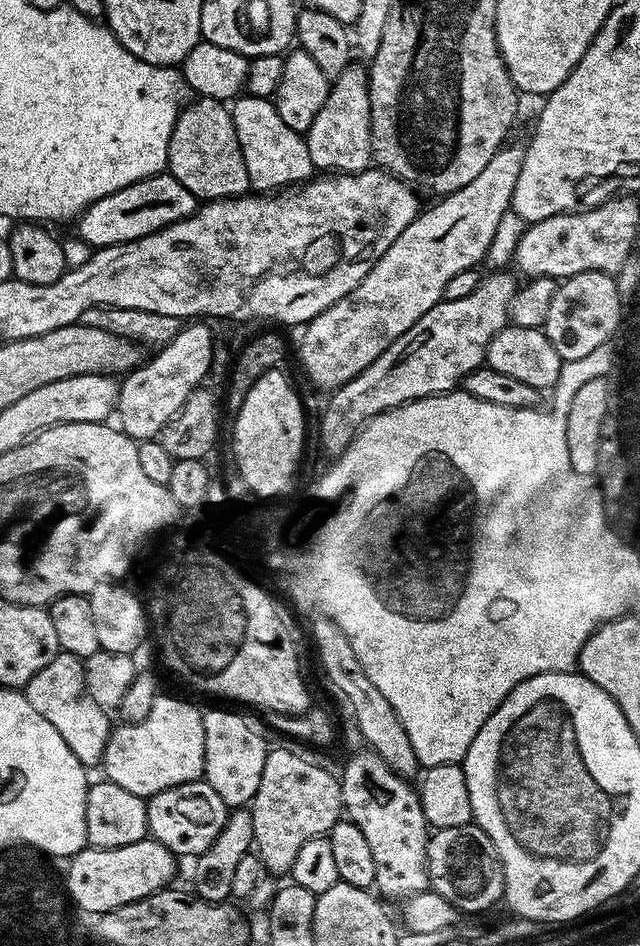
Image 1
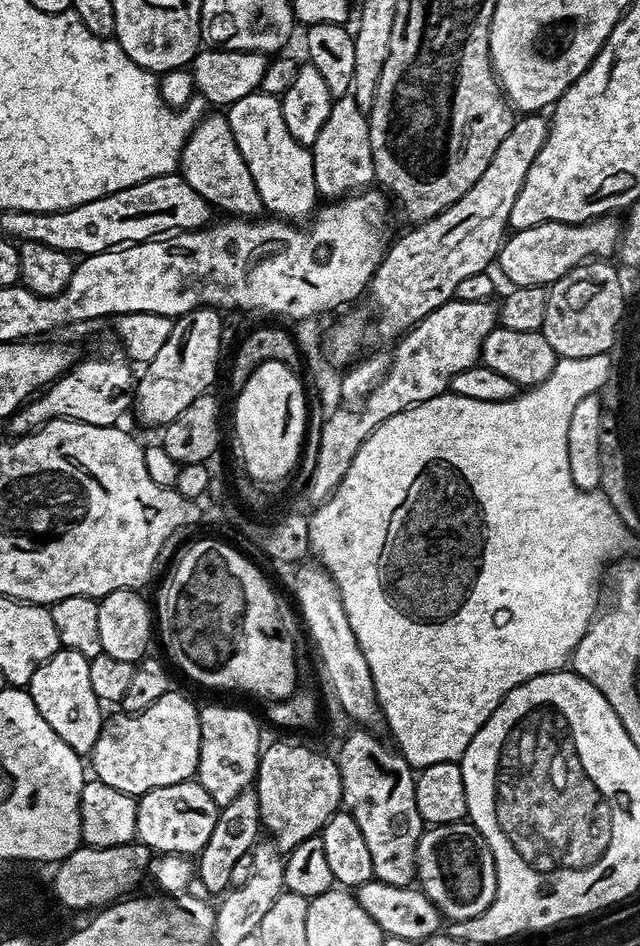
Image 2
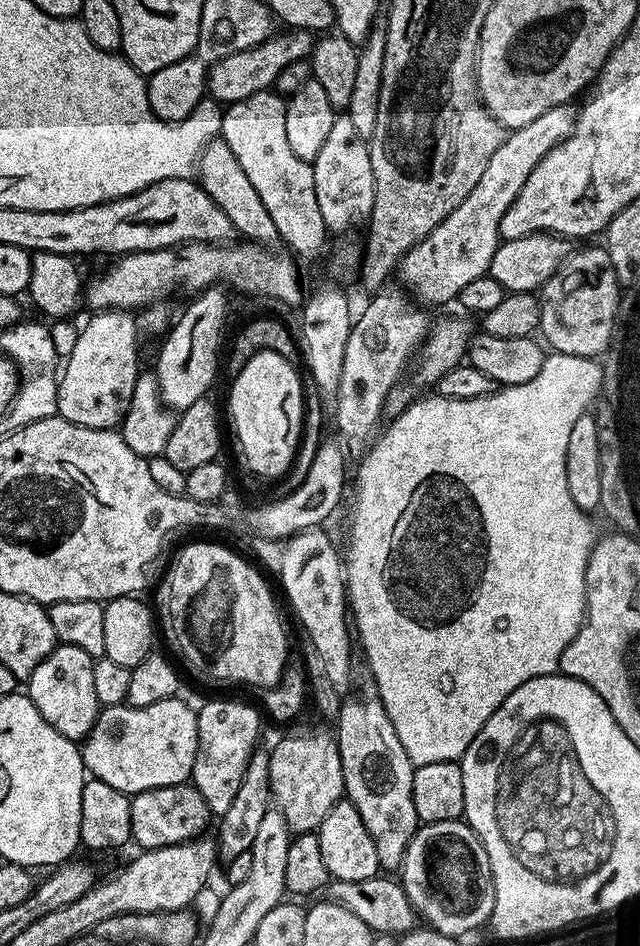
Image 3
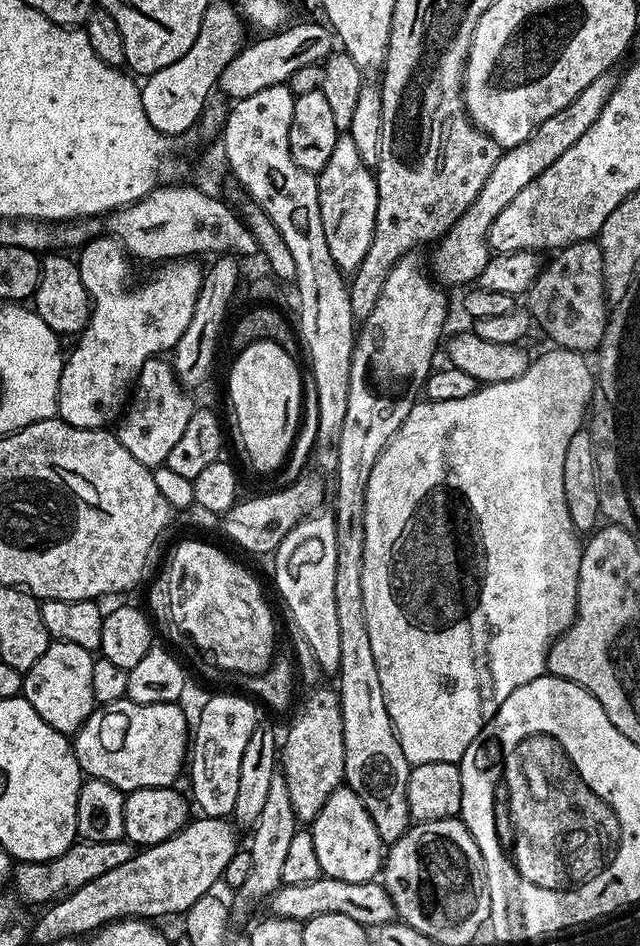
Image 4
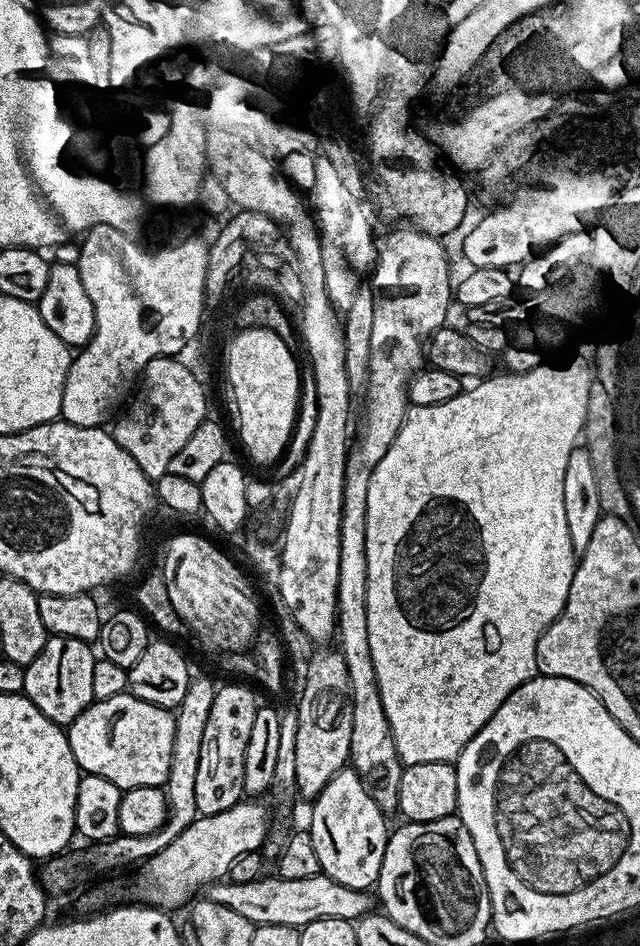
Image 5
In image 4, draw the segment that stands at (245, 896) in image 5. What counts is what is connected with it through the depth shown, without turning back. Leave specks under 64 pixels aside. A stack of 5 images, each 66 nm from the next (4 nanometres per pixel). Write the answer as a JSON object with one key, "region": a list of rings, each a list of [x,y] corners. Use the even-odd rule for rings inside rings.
{"region":[[[321,875],[320,879],[305,884],[281,884],[267,897],[268,912],[274,916],[308,921],[318,914],[346,914],[354,922],[371,930],[380,924],[390,924],[394,920],[392,899],[379,879],[366,882],[342,882],[338,878]]]}

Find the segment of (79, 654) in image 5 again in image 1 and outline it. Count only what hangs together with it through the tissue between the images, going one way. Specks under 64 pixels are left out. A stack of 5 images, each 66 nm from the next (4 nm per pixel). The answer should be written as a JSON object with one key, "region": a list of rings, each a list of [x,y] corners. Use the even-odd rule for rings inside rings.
{"region":[[[62,652],[57,654],[50,666],[46,666],[26,685],[26,695],[34,710],[46,718],[62,734],[62,742],[74,750],[74,758],[85,766],[99,765],[104,758],[106,742],[110,731],[109,713],[88,693],[84,660],[79,656]]]}

